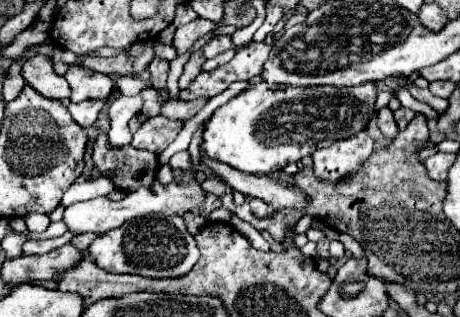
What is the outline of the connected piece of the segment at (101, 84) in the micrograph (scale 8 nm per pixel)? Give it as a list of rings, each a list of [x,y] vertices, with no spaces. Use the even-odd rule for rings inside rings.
[[[69,67],[65,79],[71,87],[73,103],[79,103],[85,99],[107,99],[113,91],[113,81],[109,75],[103,75],[85,67]]]

